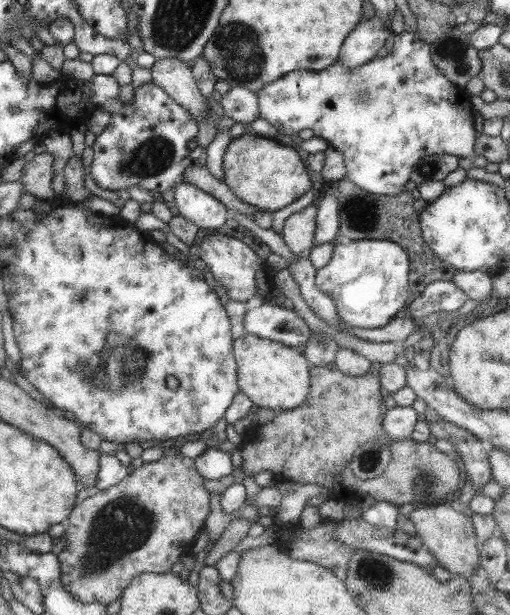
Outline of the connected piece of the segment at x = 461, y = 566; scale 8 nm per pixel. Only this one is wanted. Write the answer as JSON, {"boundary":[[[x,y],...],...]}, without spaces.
{"boundary":[[[445,501],[431,506],[416,505],[416,508],[407,516],[413,522],[421,543],[435,558],[436,564],[443,566],[451,576],[458,575],[469,580],[469,576],[477,570],[476,562],[479,562],[480,551],[480,548],[476,548],[476,536],[472,532],[470,518],[460,514],[460,511],[452,510],[452,507]]]}

